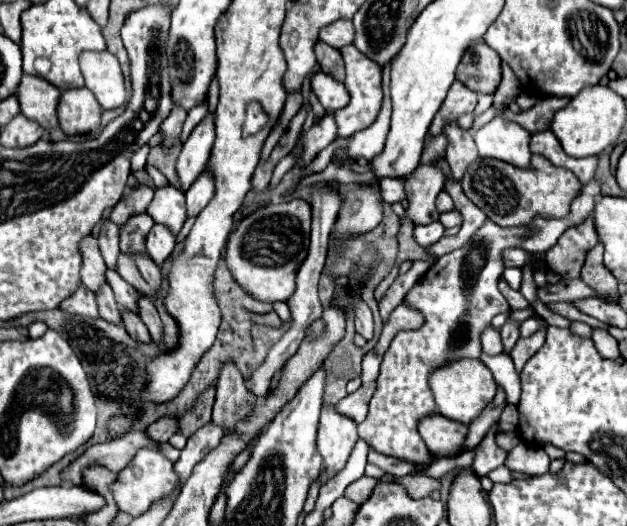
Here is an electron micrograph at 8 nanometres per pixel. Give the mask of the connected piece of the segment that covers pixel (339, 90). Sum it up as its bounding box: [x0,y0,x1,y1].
[310,72,348,112]

